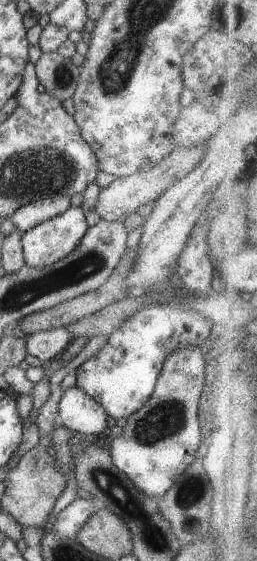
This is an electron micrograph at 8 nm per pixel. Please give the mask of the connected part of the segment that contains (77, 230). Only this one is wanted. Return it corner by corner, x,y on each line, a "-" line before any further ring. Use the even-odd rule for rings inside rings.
80,207
65,210
22,234
24,263
43,267
70,254
88,230

